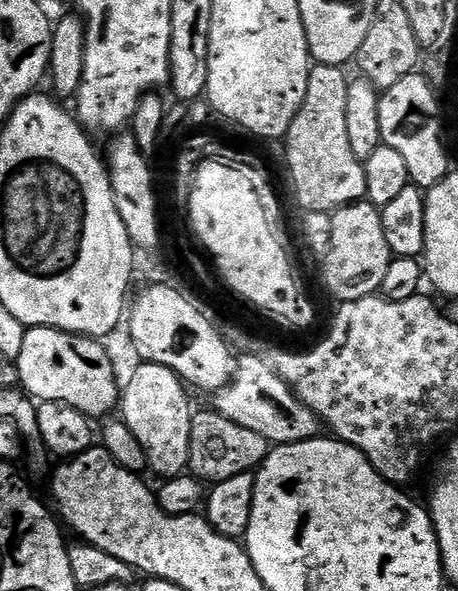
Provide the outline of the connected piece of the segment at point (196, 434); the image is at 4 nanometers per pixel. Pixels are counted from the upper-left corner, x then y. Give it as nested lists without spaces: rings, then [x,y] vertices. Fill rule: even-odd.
[[[212,410],[194,411],[191,422],[191,450],[188,471],[202,482],[216,482],[235,478],[235,474],[253,472],[260,468],[271,451],[271,445],[263,434],[247,430],[244,426],[223,418]],[[209,480],[209,481],[208,481]]]

